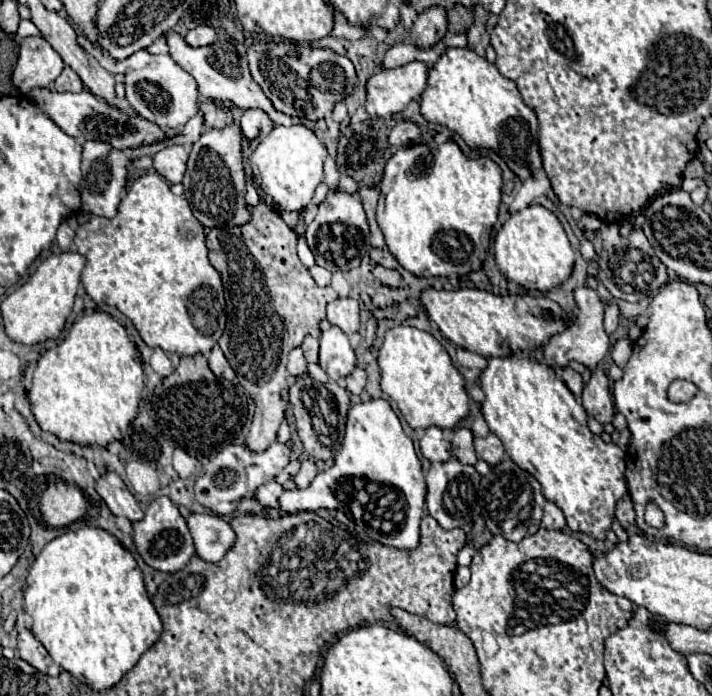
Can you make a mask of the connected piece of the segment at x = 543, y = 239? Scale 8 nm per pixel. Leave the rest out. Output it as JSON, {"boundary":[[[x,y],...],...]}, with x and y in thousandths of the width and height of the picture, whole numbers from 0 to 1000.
{"boundary":[[[740,296],[718,307],[718,313],[704,325],[692,348],[698,385],[740,417],[768,420],[777,411],[794,405],[805,388],[805,356],[796,345],[796,336],[785,319],[785,313],[763,296]]]}

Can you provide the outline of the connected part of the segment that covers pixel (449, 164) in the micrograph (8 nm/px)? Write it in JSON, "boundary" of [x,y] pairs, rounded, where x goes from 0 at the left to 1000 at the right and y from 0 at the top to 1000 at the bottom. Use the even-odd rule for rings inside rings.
{"boundary":[[[631,201],[611,213],[597,207],[580,207],[560,213],[541,236],[535,261],[535,284],[529,296],[529,322],[541,339],[546,362],[558,376],[588,397],[603,391],[605,397],[653,397],[673,388],[690,342],[690,328],[698,319],[698,302],[704,293],[704,241],[684,224],[653,224],[647,213]]]}

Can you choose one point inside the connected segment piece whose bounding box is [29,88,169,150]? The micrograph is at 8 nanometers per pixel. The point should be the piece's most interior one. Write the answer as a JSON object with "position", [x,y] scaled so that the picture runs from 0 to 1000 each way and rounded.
{"position":[114,165]}

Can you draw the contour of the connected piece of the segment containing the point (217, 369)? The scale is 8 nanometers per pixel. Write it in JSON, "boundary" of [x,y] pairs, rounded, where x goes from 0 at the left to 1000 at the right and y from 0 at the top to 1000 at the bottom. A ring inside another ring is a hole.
{"boundary":[[[302,497],[294,506],[294,526],[302,534],[302,540],[308,540],[308,543],[316,543],[316,546],[327,546],[330,543],[330,534],[324,532],[324,526],[322,526],[322,520],[313,511],[313,506],[310,506],[308,497]]]}

